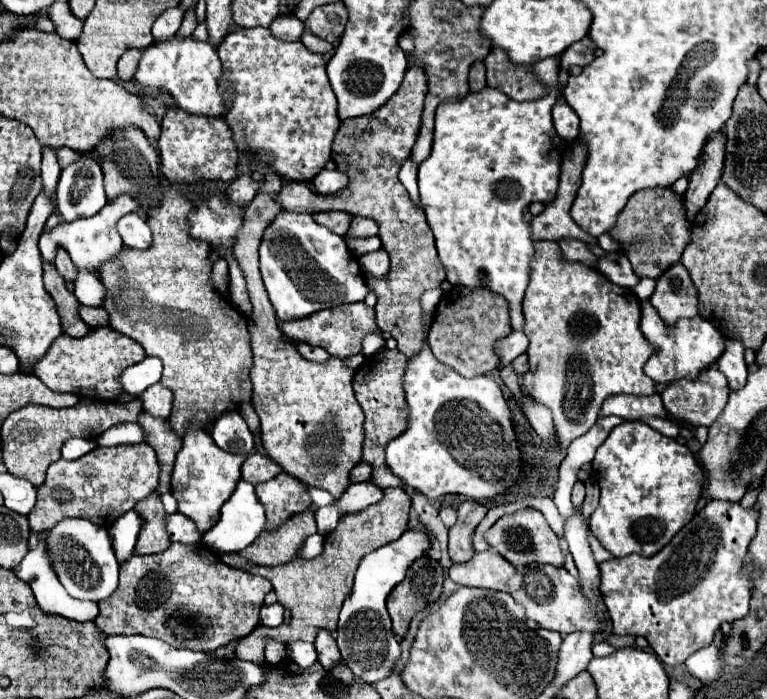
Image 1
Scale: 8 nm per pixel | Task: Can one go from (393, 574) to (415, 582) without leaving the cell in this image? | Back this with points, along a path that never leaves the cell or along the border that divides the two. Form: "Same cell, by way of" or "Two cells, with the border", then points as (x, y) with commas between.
Two cells, with the border (400, 639), (397, 638), (393, 630), (393, 623), (387, 610), (387, 598), (396, 588), (396, 585), (399, 585), (405, 579), (411, 566), (426, 554)

